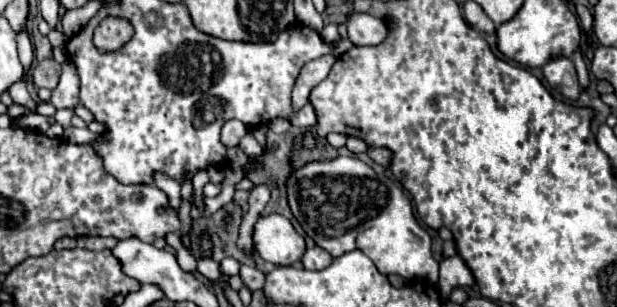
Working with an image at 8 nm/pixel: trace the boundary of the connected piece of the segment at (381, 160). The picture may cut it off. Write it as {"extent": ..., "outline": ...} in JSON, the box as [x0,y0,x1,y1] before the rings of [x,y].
{"extent":[368,148,390,166],"outline":[[[370,148],[370,150],[368,150],[368,156],[370,156],[374,162],[378,162],[378,164],[382,164],[382,166],[388,166],[390,150],[386,150],[386,148]]]}

